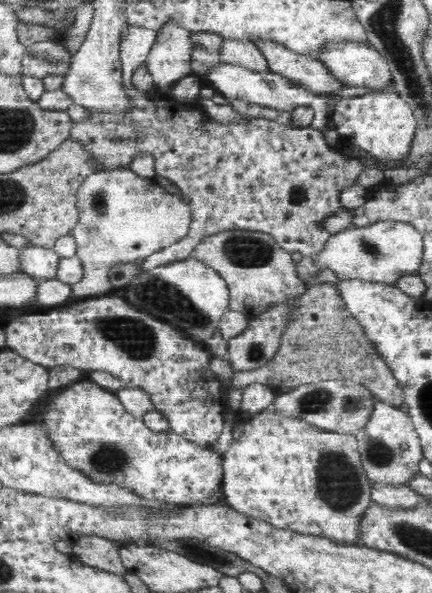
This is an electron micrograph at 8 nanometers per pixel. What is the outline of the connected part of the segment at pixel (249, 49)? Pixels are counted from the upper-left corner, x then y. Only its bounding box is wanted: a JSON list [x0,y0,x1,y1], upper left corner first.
[219,39,269,72]

